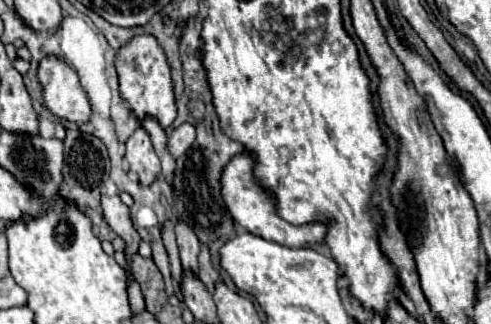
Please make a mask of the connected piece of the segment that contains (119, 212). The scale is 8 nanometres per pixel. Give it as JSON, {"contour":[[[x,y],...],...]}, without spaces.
{"contour":[[[118,194],[102,196],[102,210],[104,210],[104,218],[110,224],[110,228],[126,240],[126,254],[132,256],[134,252],[138,252],[140,236],[130,220],[130,208],[122,204],[120,196]]]}

